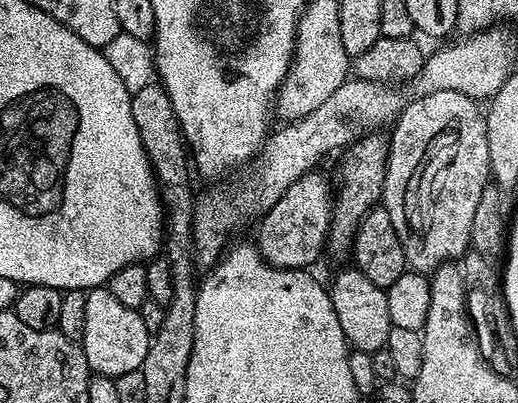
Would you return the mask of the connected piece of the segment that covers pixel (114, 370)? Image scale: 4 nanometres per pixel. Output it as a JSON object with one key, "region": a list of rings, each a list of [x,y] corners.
{"region":[[[107,287],[90,289],[86,292],[85,298],[87,299],[87,327],[83,327],[83,335],[79,343],[87,355],[90,370],[96,376],[111,378],[140,370],[151,340],[151,329],[145,326],[144,319],[140,317],[142,314],[131,307],[123,307],[123,303],[119,303],[119,299],[115,299],[115,295],[111,295],[111,291]]]}

